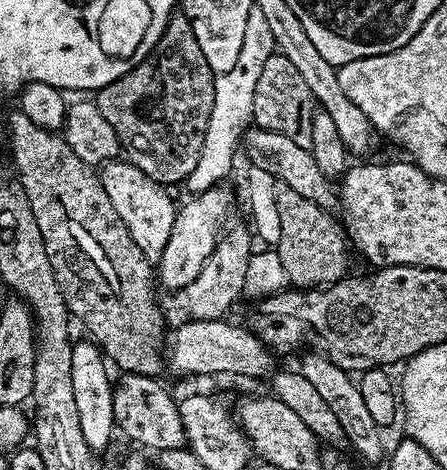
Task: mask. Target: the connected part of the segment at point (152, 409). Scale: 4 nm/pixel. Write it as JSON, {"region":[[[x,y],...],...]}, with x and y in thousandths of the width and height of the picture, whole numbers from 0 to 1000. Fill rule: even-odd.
{"region":[[[277,794],[266,802],[251,834],[255,887],[266,919],[275,919],[289,940],[345,955],[349,964],[414,949],[418,934],[400,860],[358,815],[360,809],[304,794]]]}

